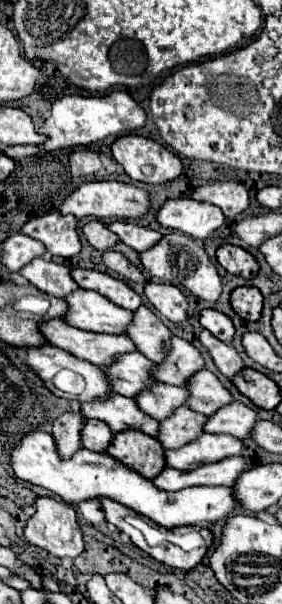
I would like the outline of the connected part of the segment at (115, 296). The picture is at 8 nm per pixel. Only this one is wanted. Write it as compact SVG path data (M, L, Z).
M73 269L71 277L81 285L81 289L93 289L127 311L137 311L141 307L141 297L123 281L107 273L89 271L89 269Z

